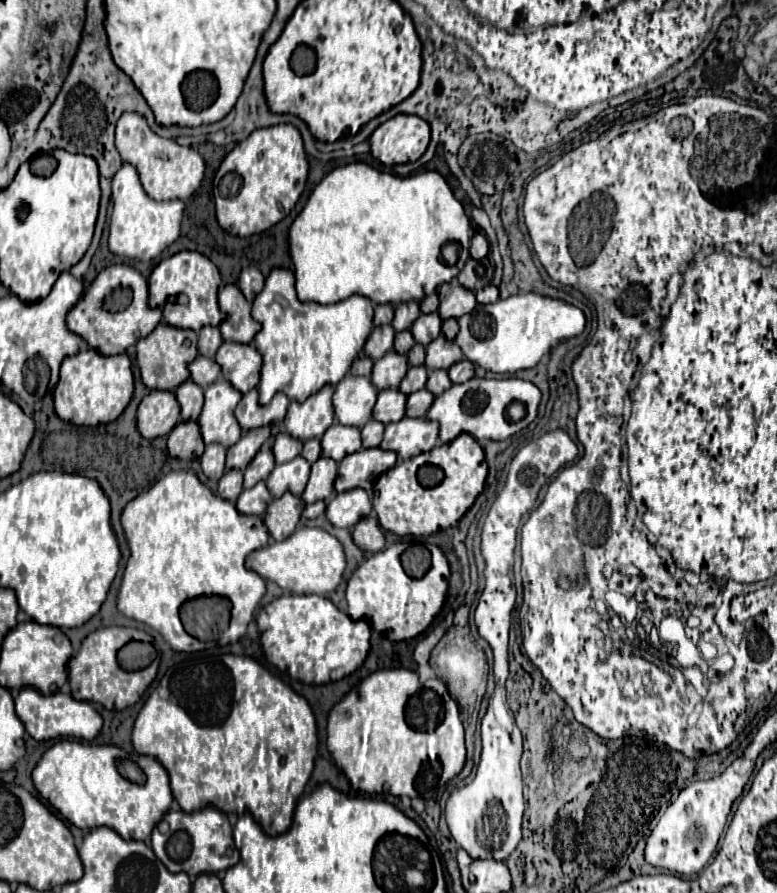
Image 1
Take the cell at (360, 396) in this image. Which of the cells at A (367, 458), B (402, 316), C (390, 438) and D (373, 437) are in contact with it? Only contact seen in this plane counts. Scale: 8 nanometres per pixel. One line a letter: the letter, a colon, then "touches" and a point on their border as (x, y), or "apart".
A: apart
B: apart
C: apart
D: touches (365, 423)

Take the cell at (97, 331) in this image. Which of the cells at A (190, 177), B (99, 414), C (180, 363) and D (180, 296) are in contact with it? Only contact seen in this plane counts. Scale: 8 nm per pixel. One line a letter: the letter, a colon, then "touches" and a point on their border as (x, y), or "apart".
A: apart
B: touches (104, 354)
C: touches (148, 334)
D: touches (148, 300)

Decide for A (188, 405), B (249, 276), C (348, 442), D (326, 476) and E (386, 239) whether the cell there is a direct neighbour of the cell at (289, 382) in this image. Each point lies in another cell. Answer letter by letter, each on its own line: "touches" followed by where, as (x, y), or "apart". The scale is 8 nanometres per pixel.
A: apart
B: touches (259, 291)
C: apart
D: apart
E: touches (334, 302)

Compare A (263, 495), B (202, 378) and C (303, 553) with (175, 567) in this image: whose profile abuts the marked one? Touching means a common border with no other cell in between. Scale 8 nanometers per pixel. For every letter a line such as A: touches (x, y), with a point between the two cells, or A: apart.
A: touches (245, 513)
B: apart
C: touches (254, 570)

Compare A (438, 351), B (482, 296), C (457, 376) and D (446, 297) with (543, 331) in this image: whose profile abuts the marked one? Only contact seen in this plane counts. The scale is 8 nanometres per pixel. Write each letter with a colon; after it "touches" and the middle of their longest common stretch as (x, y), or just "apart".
A: touches (459, 348)
B: touches (487, 303)
C: touches (471, 361)
D: touches (468, 312)

